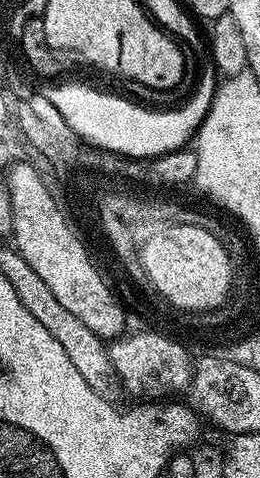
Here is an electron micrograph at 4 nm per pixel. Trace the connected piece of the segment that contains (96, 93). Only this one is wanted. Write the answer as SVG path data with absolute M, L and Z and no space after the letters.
M206 63L201 69L201 82L197 90L190 97L186 96L175 109L145 109L127 99L119 99L100 87L92 89L77 81L62 80L60 83L46 84L49 86L43 89L43 94L55 105L67 121L67 126L77 133L82 142L94 141L101 151L124 155L126 158L151 158L169 153L172 149L184 149L190 144L209 113L219 84L218 77L216 68Z

